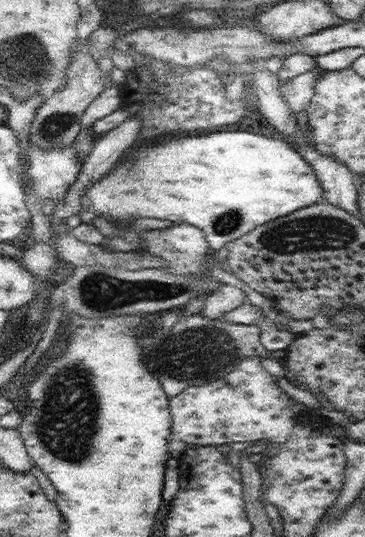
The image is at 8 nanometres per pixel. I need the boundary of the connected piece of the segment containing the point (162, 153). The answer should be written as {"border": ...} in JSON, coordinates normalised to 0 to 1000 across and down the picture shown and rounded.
{"border":[[[611,244],[556,255],[501,255],[490,263],[430,263],[381,274],[321,304],[326,307],[312,307],[296,324],[230,356],[219,391],[299,400],[329,417],[386,404],[521,415],[556,428],[581,464],[600,466],[710,419],[882,372],[882,348],[852,307],[792,263],[742,251]]]}

